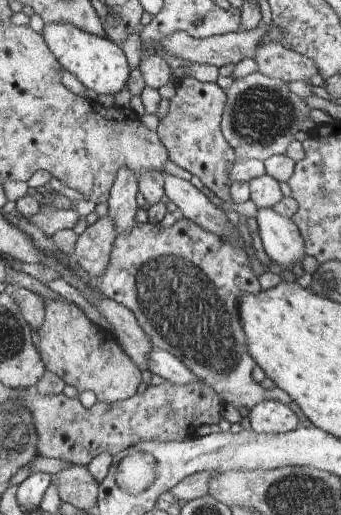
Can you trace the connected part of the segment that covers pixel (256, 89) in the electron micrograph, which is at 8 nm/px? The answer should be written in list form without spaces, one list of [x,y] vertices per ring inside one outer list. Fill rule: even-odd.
[[[251,73],[244,78],[235,79],[226,90],[226,103],[222,114],[221,128],[237,156],[243,158],[267,159],[273,155],[285,155],[287,146],[293,142],[299,126],[305,118],[310,118],[311,109],[296,93],[293,93],[283,79],[269,78],[261,73]]]

